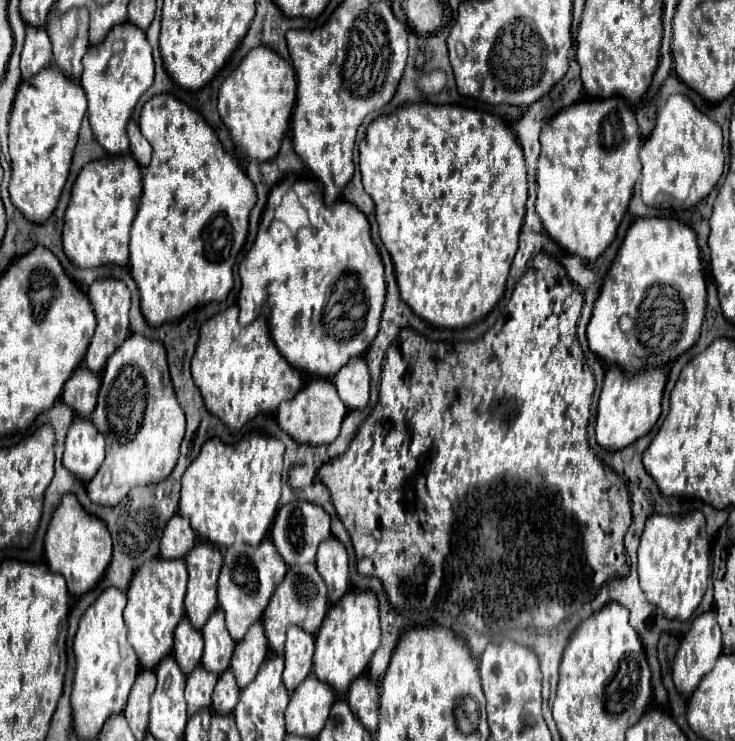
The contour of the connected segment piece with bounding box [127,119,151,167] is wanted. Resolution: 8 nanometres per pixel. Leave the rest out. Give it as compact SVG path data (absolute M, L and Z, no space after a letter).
M131 119L127 125L127 133L129 133L129 141L131 141L131 153L137 159L137 163L141 167L147 167L151 161L151 145L147 143L147 139L141 135L139 125Z

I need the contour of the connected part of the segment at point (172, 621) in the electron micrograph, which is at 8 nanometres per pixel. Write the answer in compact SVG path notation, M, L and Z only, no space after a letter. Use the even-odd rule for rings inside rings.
M155 557L141 565L133 575L127 589L125 625L129 629L129 643L133 645L143 669L155 669L157 663L173 649L173 631L183 619L183 597L187 589L187 567L185 561L165 561Z

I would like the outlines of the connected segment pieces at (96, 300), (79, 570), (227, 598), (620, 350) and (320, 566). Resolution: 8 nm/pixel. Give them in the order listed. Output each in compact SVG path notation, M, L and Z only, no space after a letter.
M97 279L91 287L89 287L89 299L93 303L93 309L95 309L95 317L97 317L97 329L95 329L95 335L89 343L89 349L87 349L87 355L85 355L85 365L89 369L93 369L95 373L99 373L109 355L129 337L129 319L127 319L127 313L129 313L129 305L131 305L131 293L127 289L127 285L119 279Z
M65 495L53 513L45 535L45 559L53 573L65 577L71 597L79 597L99 583L111 563L111 551L113 547L107 525L81 509L73 495Z
M265 539L257 547L231 545L225 551L217 593L219 593L219 607L225 611L227 629L235 641L241 641L247 629L263 615L271 593L283 581L285 573L287 565L285 561L281 561L281 557L277 557L277 549L273 549L273 541L269 539Z
M635 219L595 301L587 325L589 349L605 363L623 369L665 367L697 341L705 303L695 231L677 219Z
M335 537L321 541L317 551L317 571L327 585L327 595L331 603L337 603L349 589L349 567L347 551L343 543Z

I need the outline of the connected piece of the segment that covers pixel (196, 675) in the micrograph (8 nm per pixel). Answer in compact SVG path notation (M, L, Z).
M197 665L193 669L193 673L187 677L187 687L185 687L185 701L189 715L211 707L211 693L215 683L217 675L203 669L203 665Z

